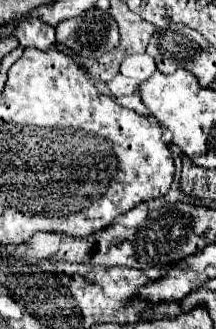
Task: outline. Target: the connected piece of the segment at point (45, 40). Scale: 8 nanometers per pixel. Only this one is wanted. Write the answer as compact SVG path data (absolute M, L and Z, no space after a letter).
M30 19L24 21L22 27L18 27L16 39L20 41L22 47L36 47L36 49L50 49L56 39L54 39L54 27L44 25L40 19Z

